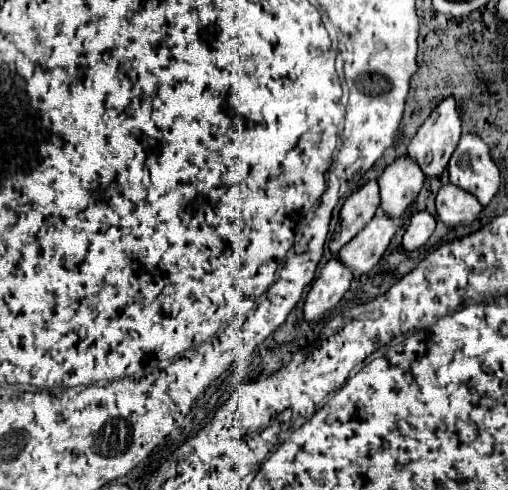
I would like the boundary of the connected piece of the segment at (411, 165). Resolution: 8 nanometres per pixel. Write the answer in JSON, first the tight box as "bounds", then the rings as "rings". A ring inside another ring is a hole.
{"bounds":[379,154,425,218],"rings":[[[405,154],[391,162],[379,176],[383,212],[391,218],[399,218],[407,206],[415,202],[423,182],[425,174],[417,166],[417,160],[411,156]]]}

